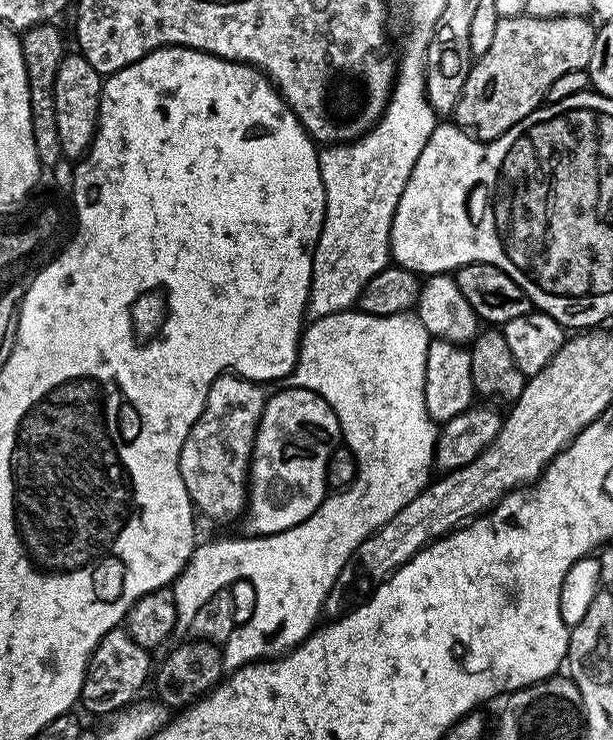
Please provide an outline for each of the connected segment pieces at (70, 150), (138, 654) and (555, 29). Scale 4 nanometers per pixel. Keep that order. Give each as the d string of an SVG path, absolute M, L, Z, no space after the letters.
M66 54L58 66L58 78L54 78L54 119L58 121L58 146L65 161L84 159L92 139L96 137L96 123L100 117L100 95L105 77L100 75L86 58L79 54Z
M123 626L111 628L98 642L98 646L94 646L92 657L88 659L88 669L84 675L79 698L79 703L82 705L82 708L84 704L86 711L97 712L98 715L104 716L104 718L111 717L121 709L127 708L127 706L132 704L143 693L140 691L143 690L144 683L147 680L149 683L150 673L154 668L154 660L152 664L152 660L148 656L151 656L149 649L138 646L138 642L134 642L134 638L130 638L127 628Z
M501 16L490 50L473 59L456 103L454 123L475 140L496 140L506 134L510 126L545 103L550 86L561 74L587 69L597 30L590 21L582 16Z

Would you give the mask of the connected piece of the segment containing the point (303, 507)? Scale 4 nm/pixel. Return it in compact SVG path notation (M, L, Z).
M287 386L281 392L267 397L262 418L256 426L256 441L252 447L252 462L248 466L248 502L243 513L243 531L250 536L269 536L290 530L314 510L318 510L329 491L326 482L326 466L332 451L341 443L340 423L334 410L322 397L305 388Z

